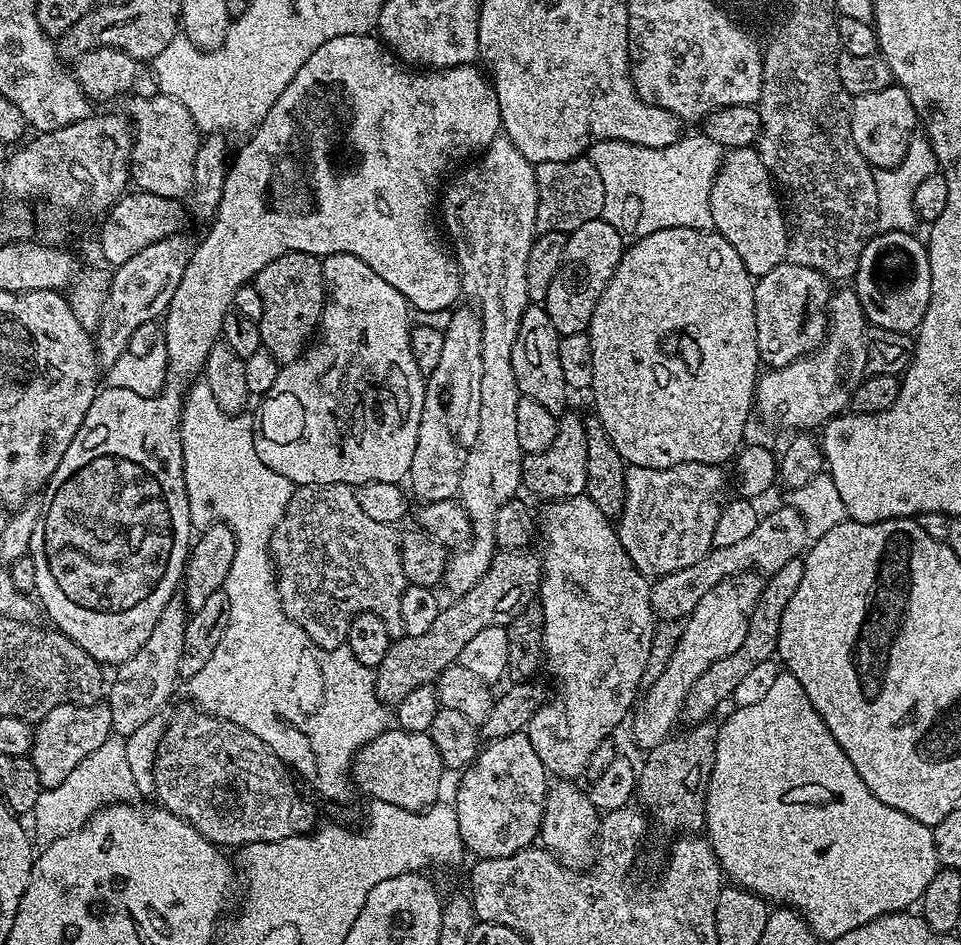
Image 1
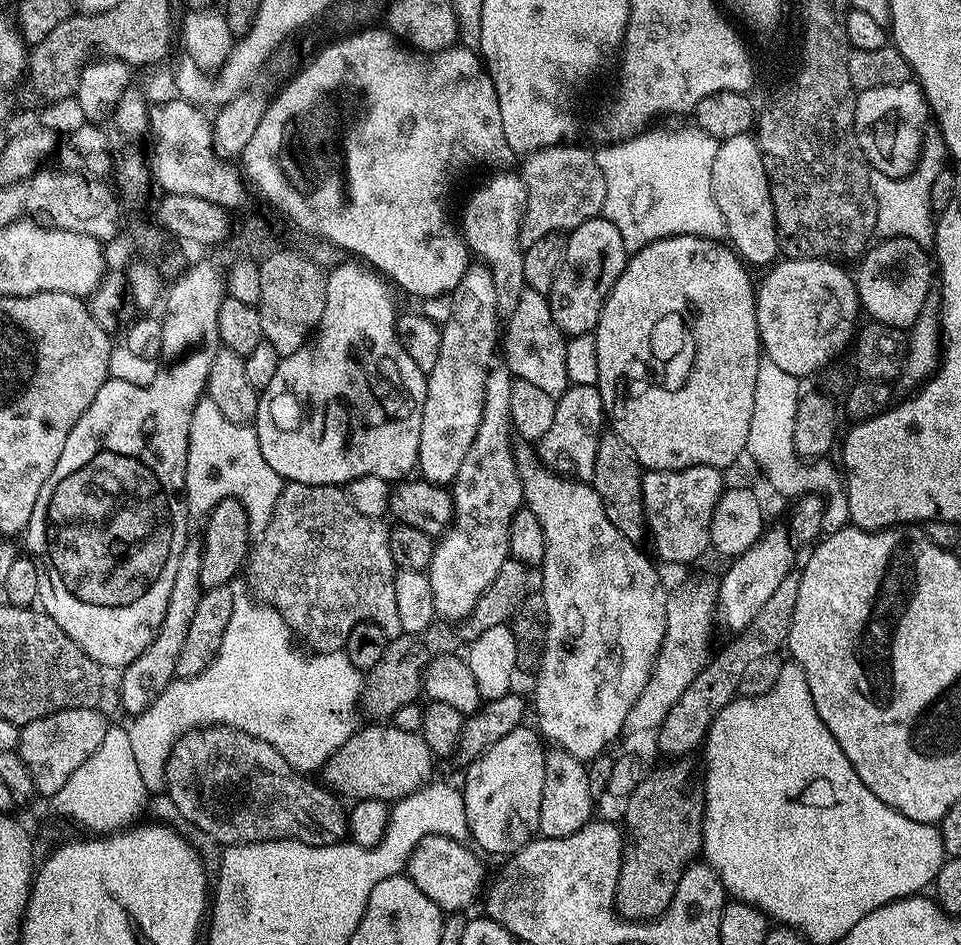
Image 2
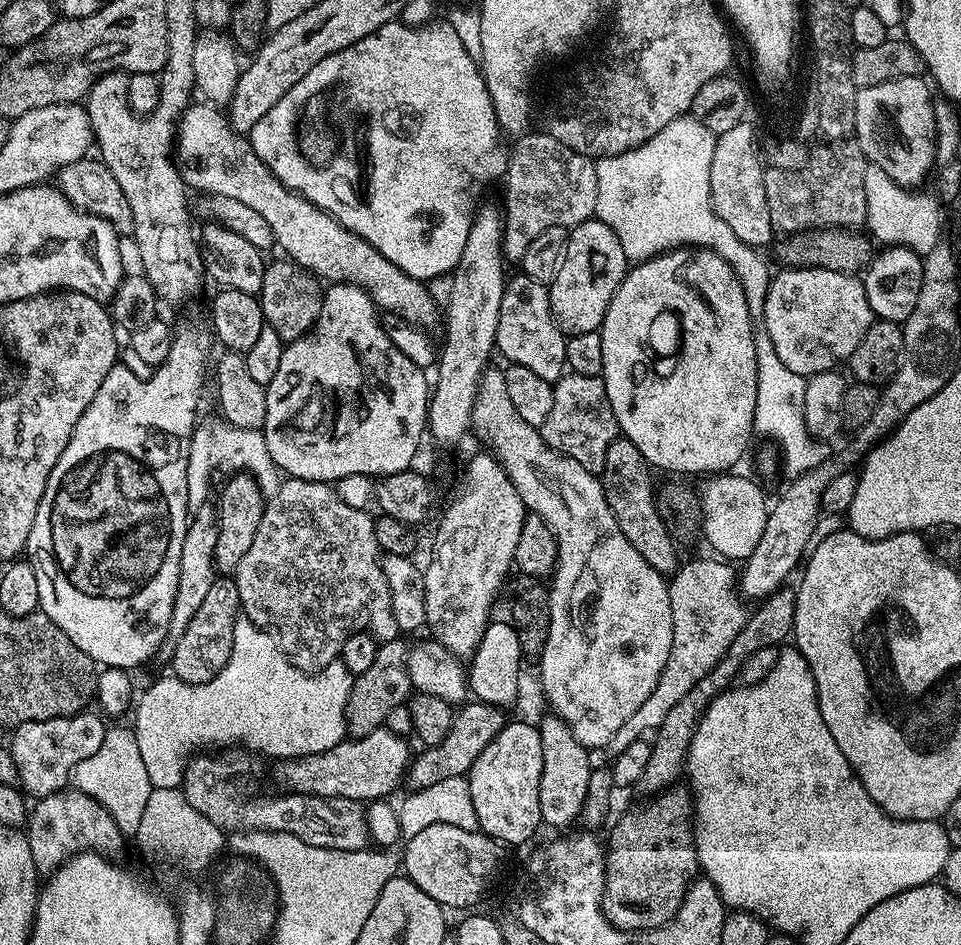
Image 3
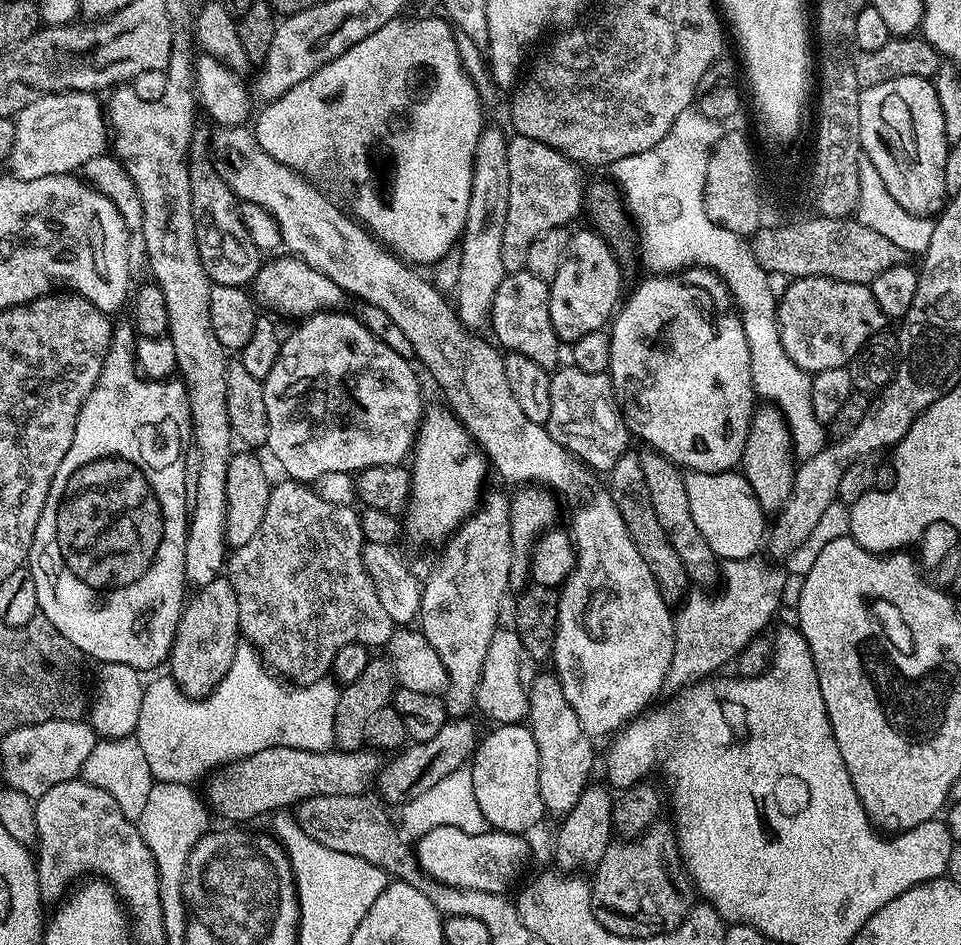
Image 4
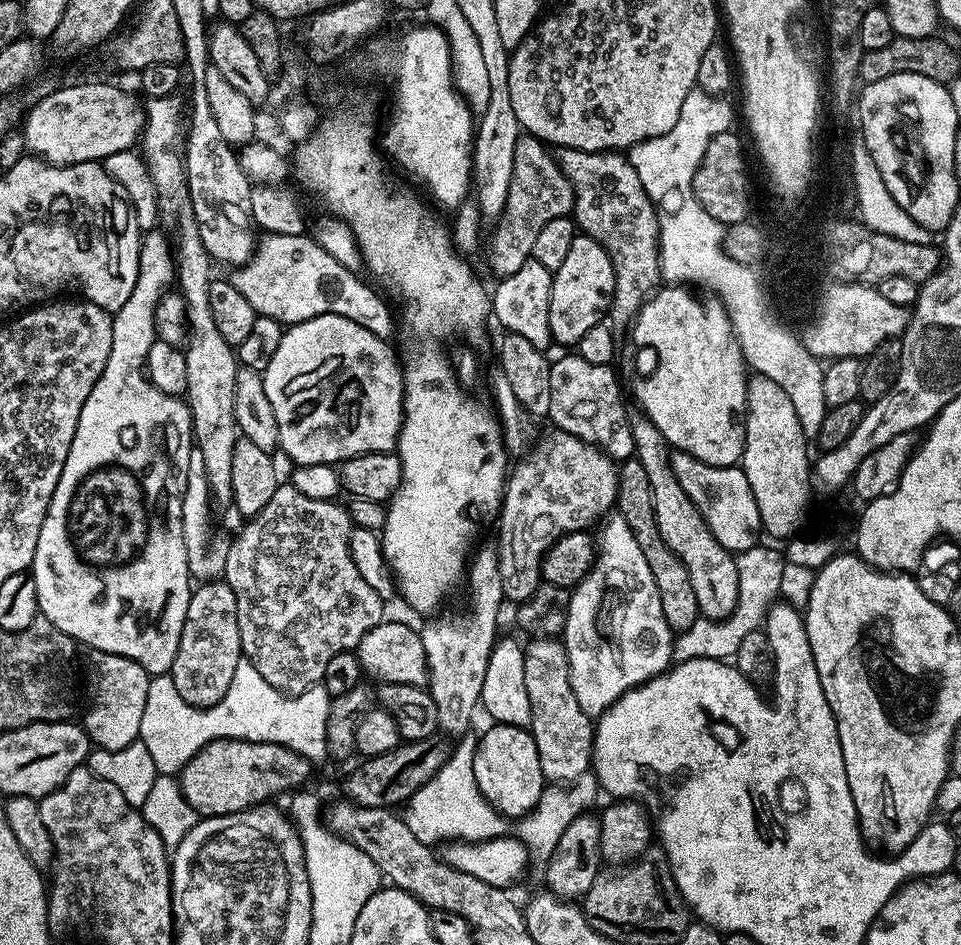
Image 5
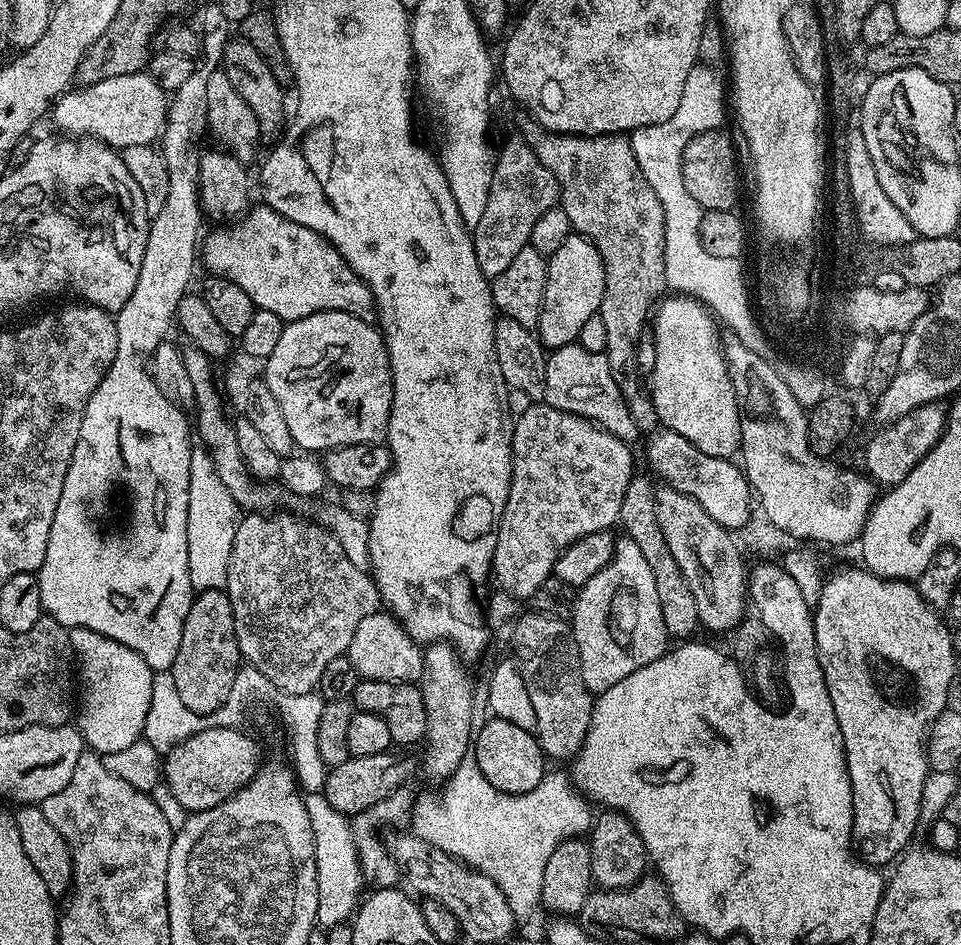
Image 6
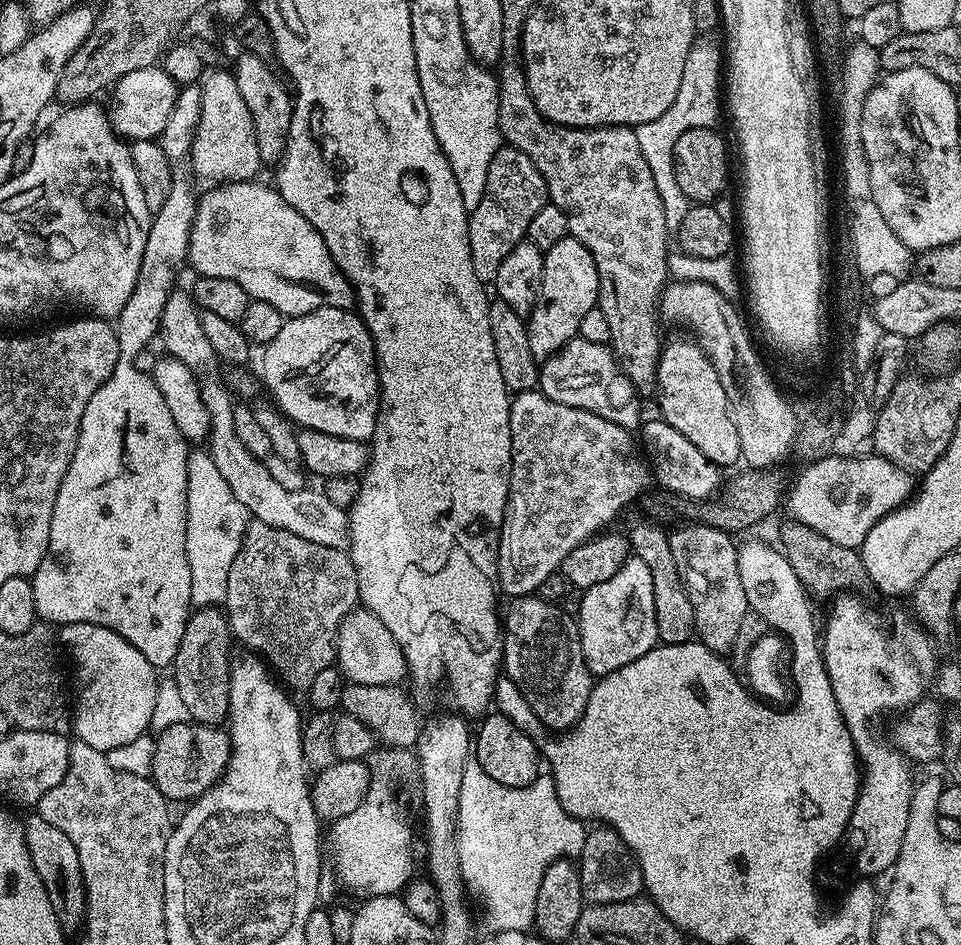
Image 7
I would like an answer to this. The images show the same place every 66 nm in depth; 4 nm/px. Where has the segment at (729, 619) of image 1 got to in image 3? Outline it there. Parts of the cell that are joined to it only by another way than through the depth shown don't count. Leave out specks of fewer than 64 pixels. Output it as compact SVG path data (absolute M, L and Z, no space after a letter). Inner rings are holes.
M829 458L819 464L814 470L795 477L792 484L769 507L765 530L762 538L755 546L754 552L743 561L738 572L738 592L741 597L756 596L763 598L771 596L777 588L785 583L784 580L792 571L801 567L806 553L809 551L811 532L820 516L823 491L830 485L831 480L842 471L842 465L836 458Z

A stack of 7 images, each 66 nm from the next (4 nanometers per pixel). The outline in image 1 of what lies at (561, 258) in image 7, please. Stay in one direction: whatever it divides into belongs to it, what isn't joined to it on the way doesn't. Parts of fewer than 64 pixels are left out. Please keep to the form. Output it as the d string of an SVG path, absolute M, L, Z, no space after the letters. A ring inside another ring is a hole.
M603 218L582 222L578 230L567 233L567 238L562 266L558 266L558 274L554 274L554 282L550 282L542 305L561 337L587 332L594 318L594 306L598 306L598 298L602 298L602 290L606 290L610 278L616 276L616 267L626 247L624 237Z

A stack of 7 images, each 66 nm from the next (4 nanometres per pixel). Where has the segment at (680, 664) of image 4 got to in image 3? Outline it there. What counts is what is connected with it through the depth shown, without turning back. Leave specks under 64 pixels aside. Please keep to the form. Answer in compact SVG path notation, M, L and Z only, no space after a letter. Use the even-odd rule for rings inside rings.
M714 556L696 558L684 563L669 581L671 625L670 655L659 675L658 685L650 692L650 697L642 702L638 710L626 718L624 725L601 746L589 749L587 761L592 769L611 767L627 746L641 739L644 733L651 733L660 727L667 711L671 709L725 656L726 650L742 630L748 617L737 594L738 572L729 562Z

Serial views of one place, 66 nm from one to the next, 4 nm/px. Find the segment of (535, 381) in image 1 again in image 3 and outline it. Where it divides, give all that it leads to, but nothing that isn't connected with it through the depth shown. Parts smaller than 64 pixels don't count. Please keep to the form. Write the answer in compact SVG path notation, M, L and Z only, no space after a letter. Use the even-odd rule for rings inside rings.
M517 274L505 283L501 312L498 314L495 351L501 352L508 364L526 366L526 370L538 374L538 378L555 382L566 372L564 359L568 341L552 316L548 289L549 285L534 282L534 278L523 274Z

